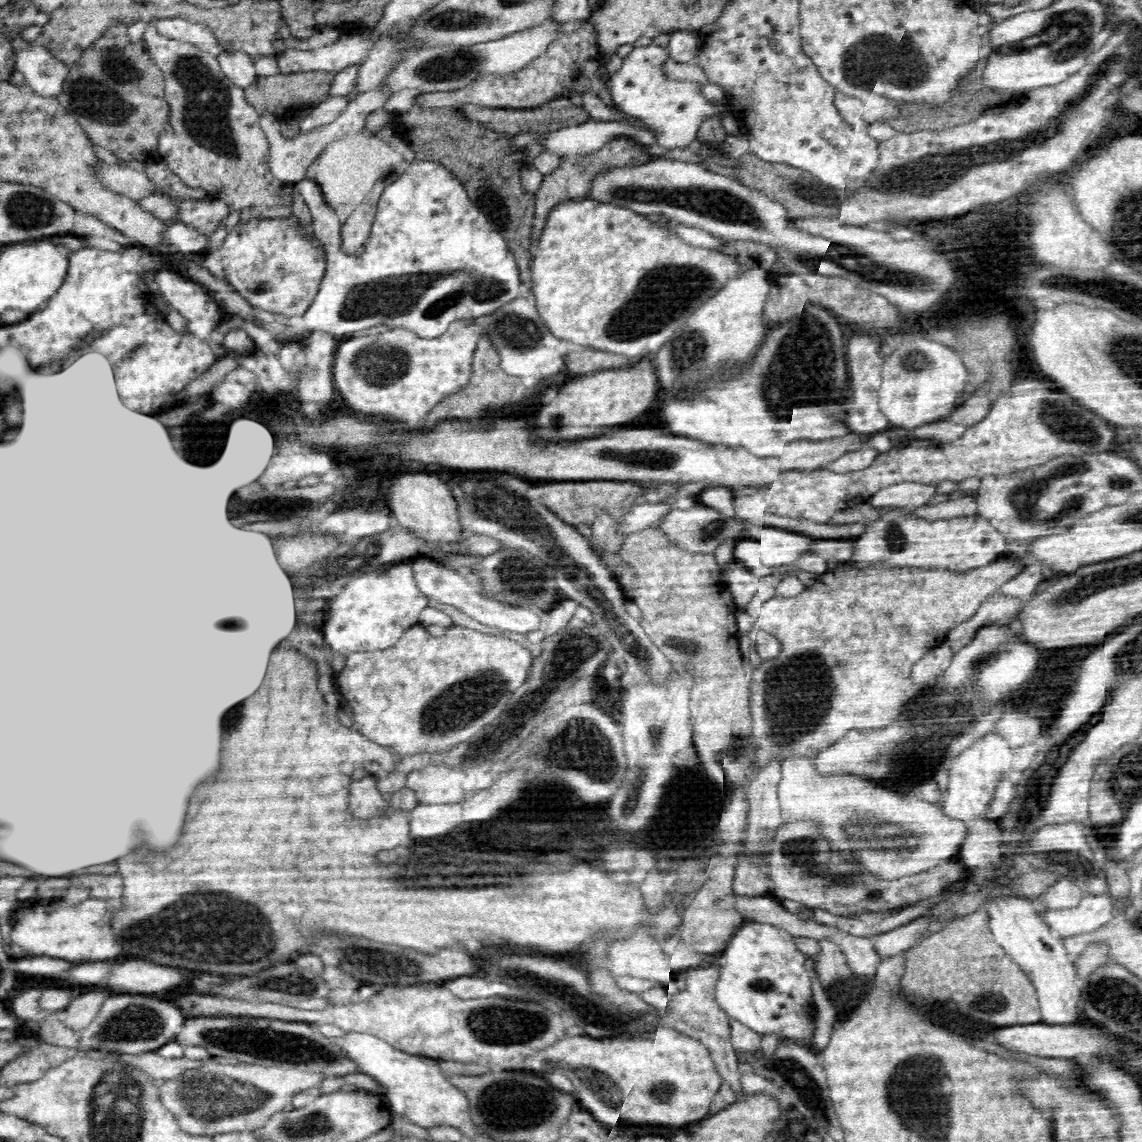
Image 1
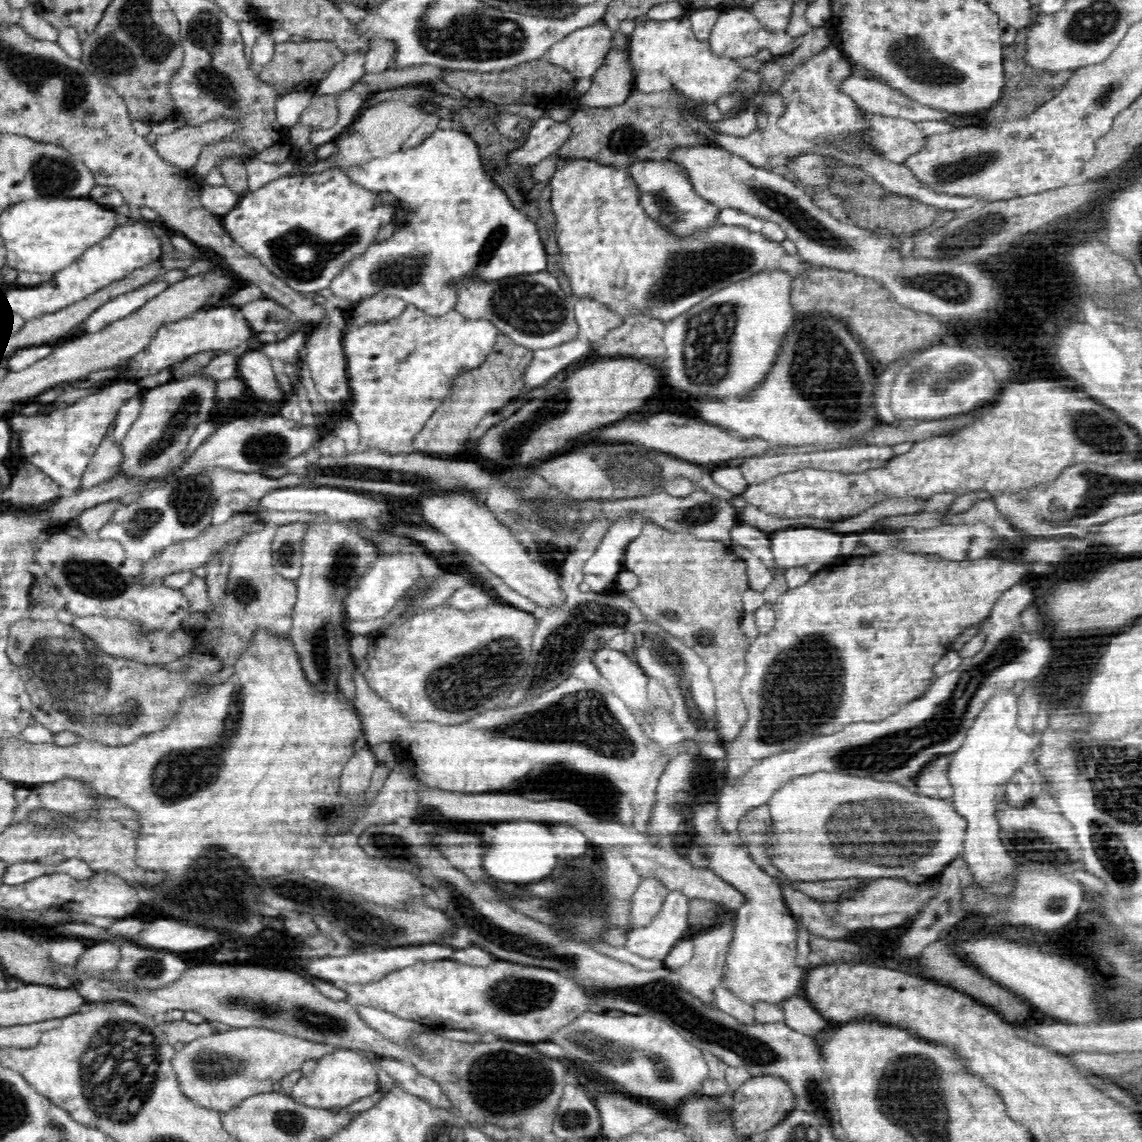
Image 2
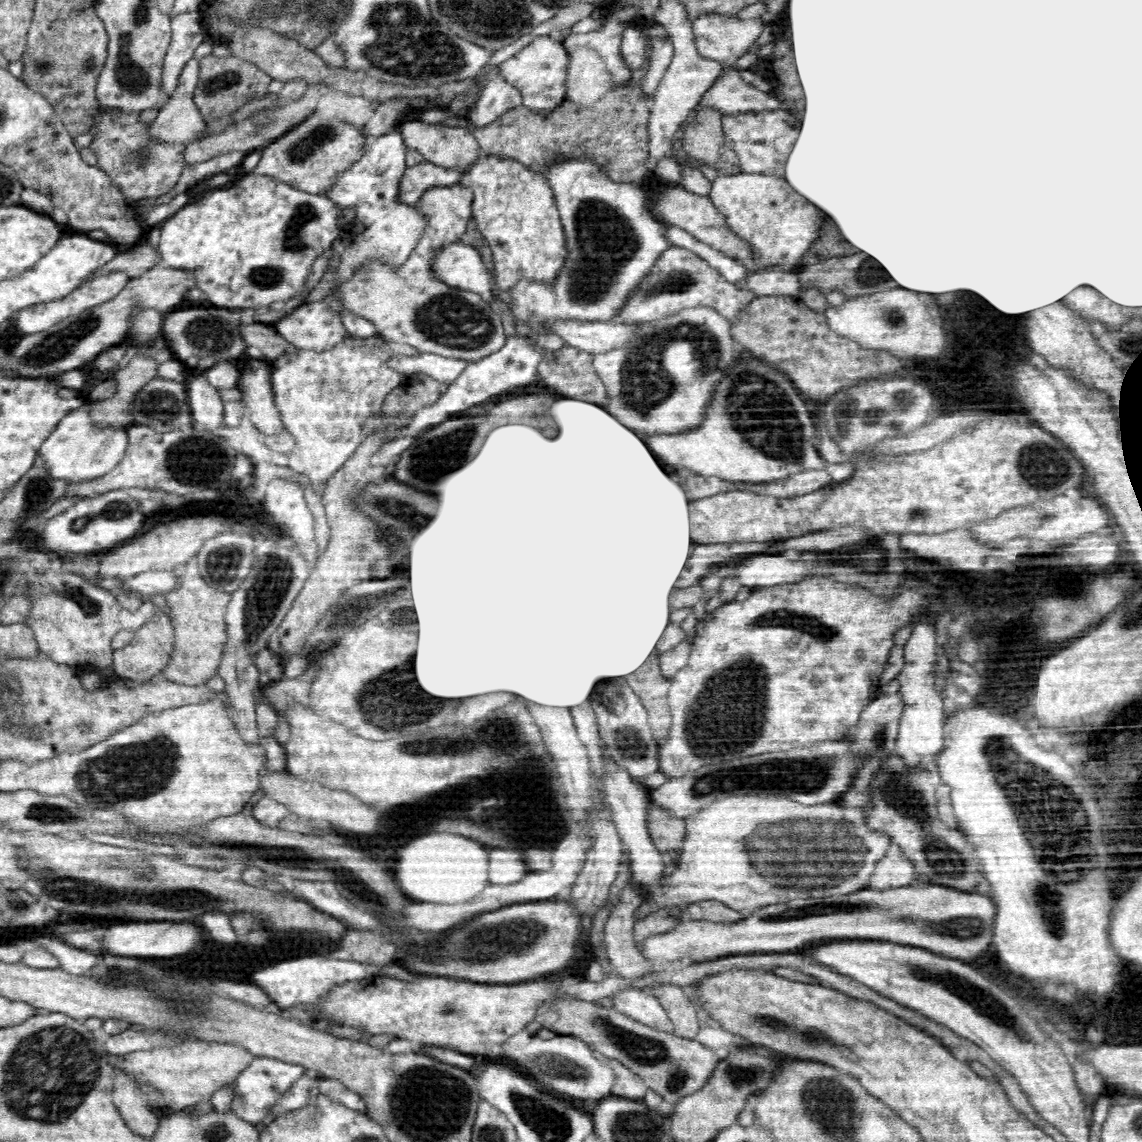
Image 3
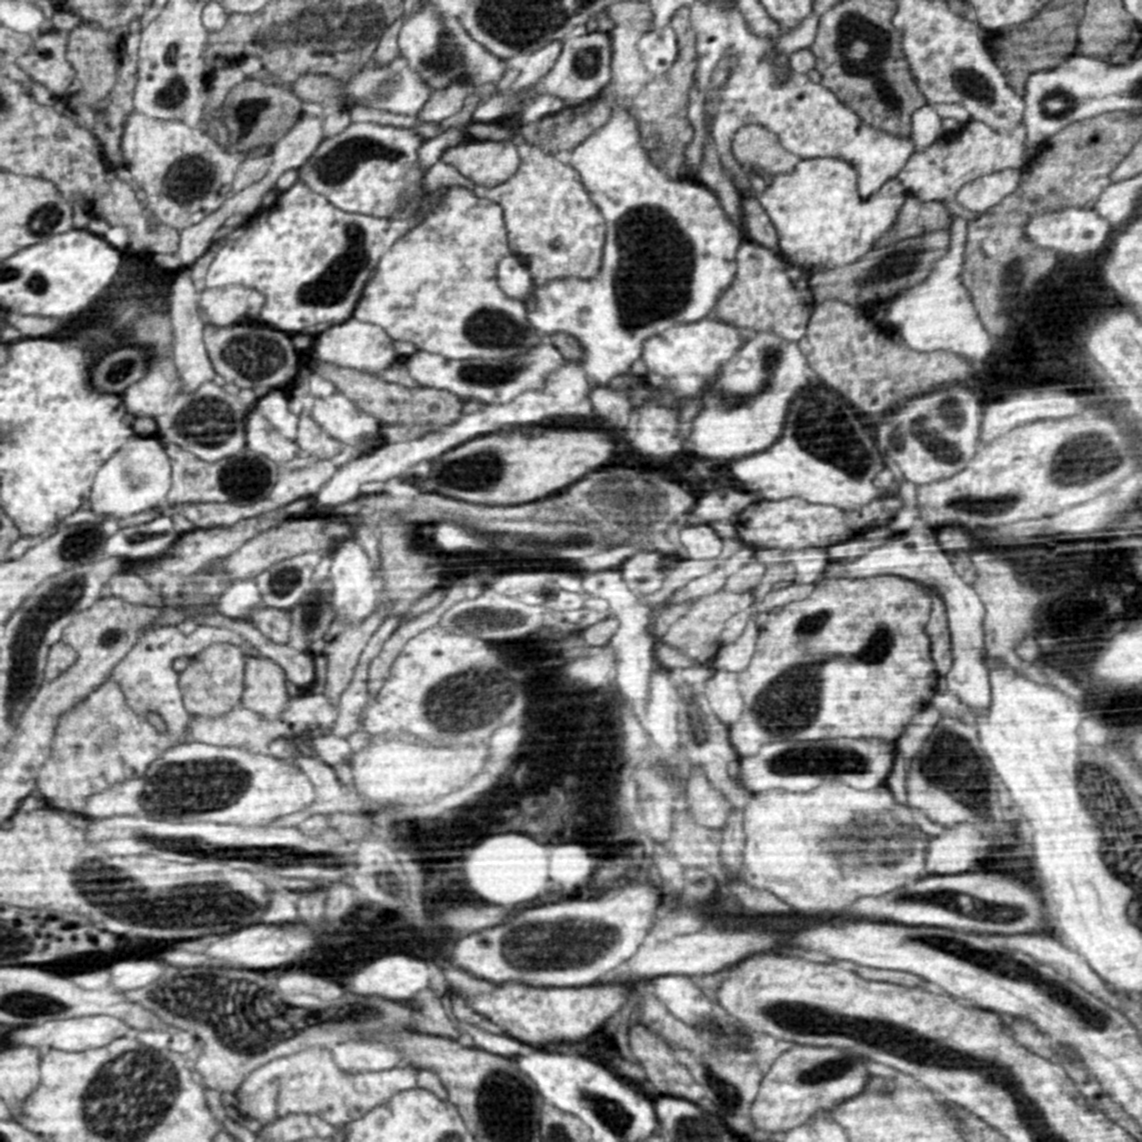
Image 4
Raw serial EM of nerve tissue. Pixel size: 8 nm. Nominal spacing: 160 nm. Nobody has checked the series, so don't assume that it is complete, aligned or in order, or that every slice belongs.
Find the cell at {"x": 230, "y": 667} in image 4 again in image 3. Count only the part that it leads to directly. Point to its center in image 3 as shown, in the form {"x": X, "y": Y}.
{"x": 151, "y": 648}

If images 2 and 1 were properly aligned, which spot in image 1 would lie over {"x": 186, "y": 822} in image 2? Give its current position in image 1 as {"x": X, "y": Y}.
{"x": 180, "y": 860}

